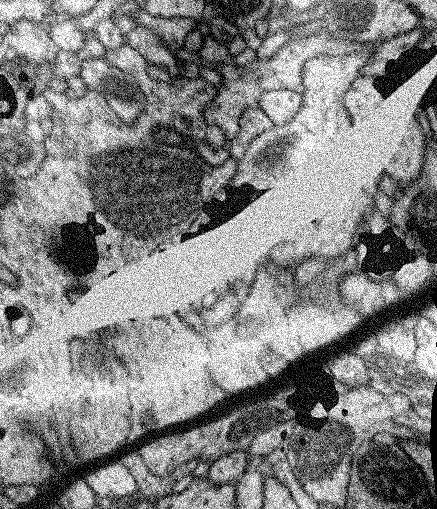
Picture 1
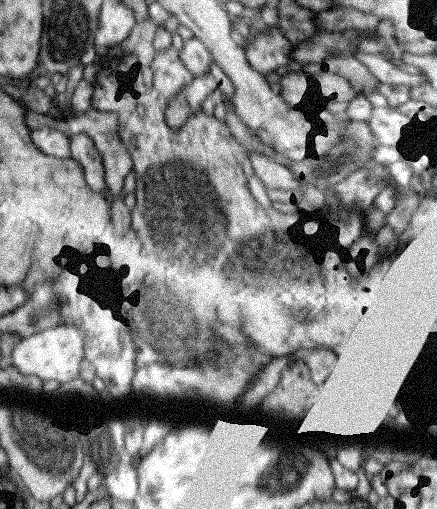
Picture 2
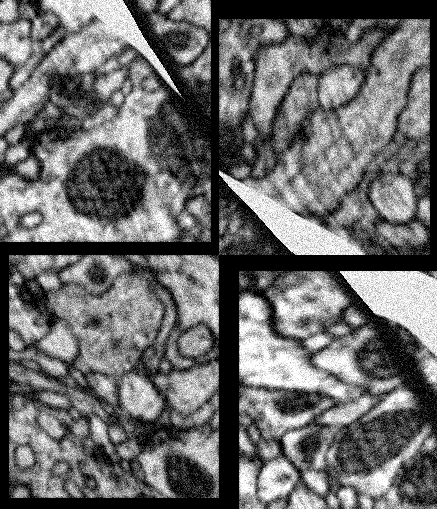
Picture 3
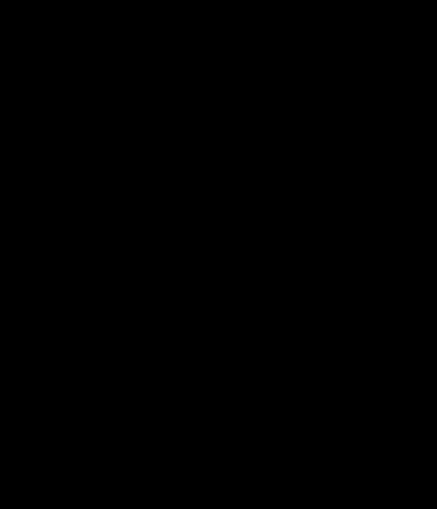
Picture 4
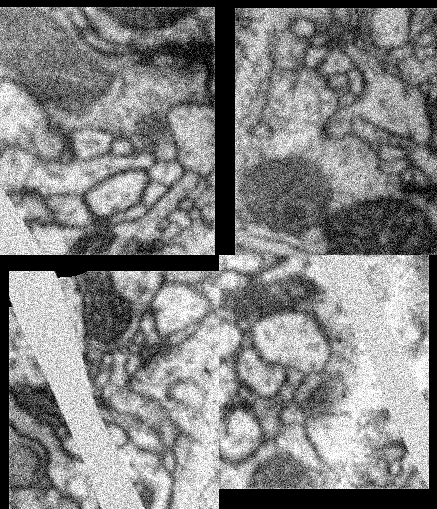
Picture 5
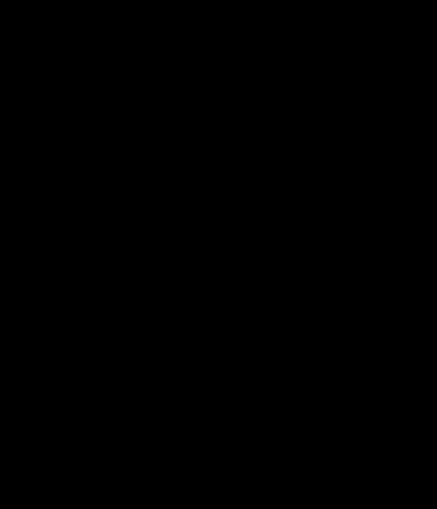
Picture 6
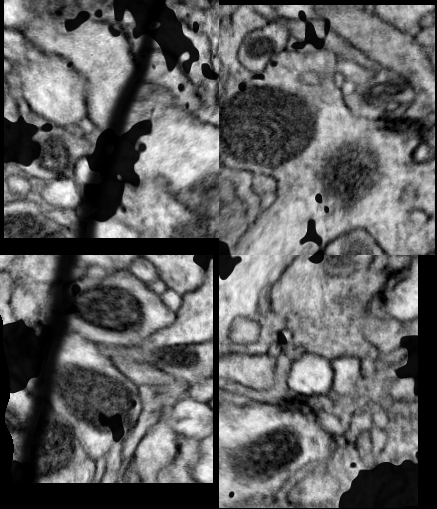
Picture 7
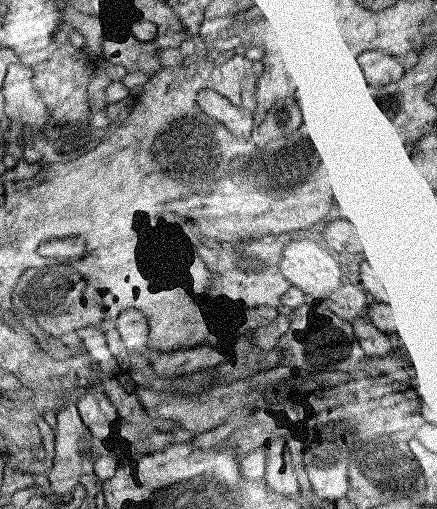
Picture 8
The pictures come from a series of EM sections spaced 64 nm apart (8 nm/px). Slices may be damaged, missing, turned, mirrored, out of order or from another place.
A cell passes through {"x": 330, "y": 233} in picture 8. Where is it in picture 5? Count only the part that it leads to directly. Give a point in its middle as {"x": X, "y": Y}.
{"x": 230, "y": 281}

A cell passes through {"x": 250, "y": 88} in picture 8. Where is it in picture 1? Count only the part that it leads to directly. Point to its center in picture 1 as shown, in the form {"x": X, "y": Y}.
{"x": 216, "y": 139}

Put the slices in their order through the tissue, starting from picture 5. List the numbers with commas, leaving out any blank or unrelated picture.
5, 2, 3, 7, 1, 8

